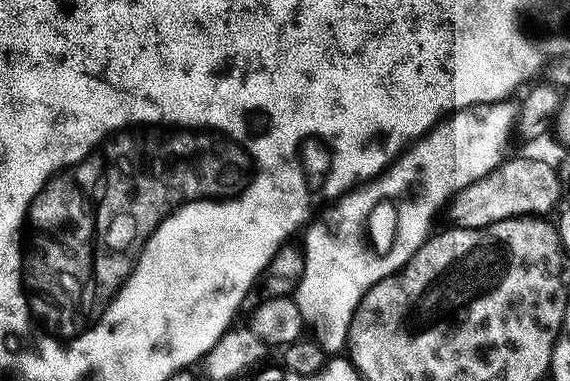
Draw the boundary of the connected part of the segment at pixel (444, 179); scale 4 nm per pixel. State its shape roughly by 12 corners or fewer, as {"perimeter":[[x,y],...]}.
{"perimeter":[[517,109],[440,120],[306,226],[293,296],[328,355],[363,296],[508,156]]}

